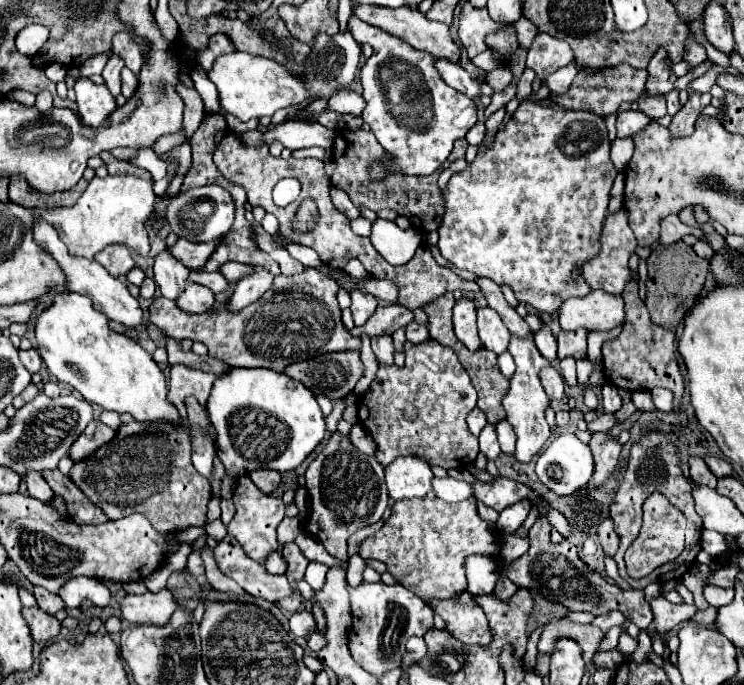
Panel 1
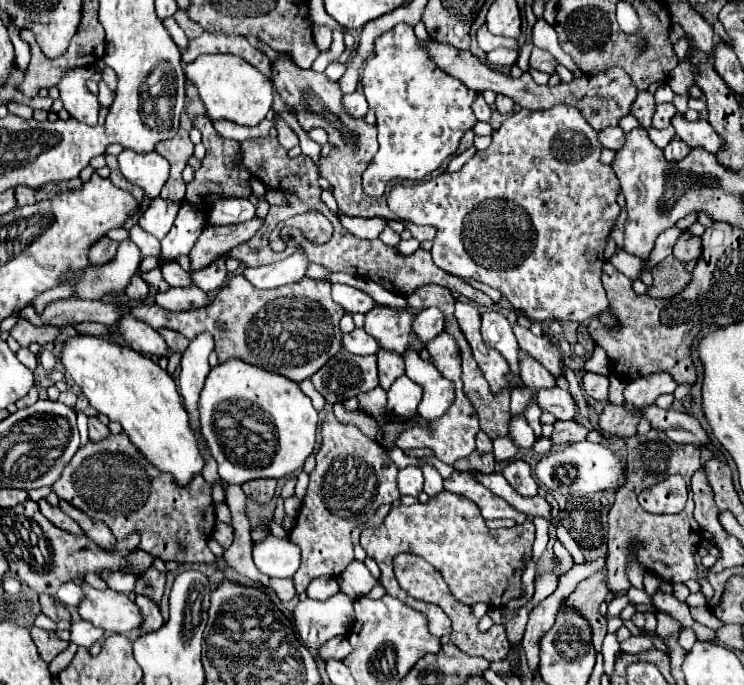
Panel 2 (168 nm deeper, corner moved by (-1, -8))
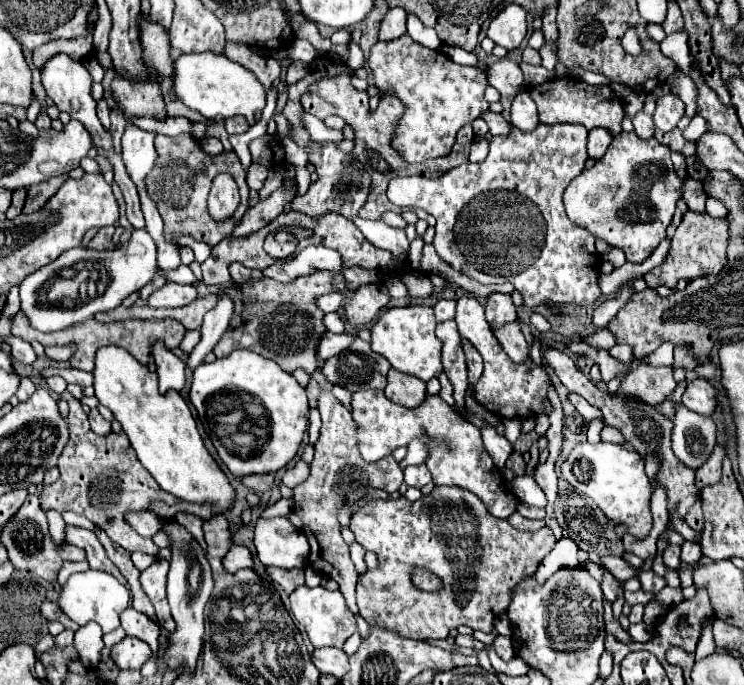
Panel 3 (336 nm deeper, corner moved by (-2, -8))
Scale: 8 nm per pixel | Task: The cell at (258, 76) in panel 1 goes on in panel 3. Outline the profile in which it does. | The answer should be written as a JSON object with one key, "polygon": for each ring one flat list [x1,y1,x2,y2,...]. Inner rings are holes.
{"polygon":[[202,52,178,56,174,60,172,82,178,100,184,102,188,108,198,110,206,120,226,120,242,114,252,122,254,114,260,112,266,104,266,90,254,78,254,74,222,54]]}

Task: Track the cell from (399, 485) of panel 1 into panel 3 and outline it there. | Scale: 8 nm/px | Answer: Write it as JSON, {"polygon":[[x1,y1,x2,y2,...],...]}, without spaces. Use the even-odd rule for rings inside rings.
{"polygon":[[420,464,420,466,408,466,404,470,404,482,408,486,416,486,416,488,422,488,424,484,432,482,432,474,430,470,426,468,426,464]]}

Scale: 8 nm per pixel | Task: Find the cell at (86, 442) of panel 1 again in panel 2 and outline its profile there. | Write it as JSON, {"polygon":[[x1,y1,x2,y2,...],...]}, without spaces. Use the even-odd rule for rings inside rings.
{"polygon":[[97,416,89,418,89,440,97,442,109,434,109,428,97,420]]}

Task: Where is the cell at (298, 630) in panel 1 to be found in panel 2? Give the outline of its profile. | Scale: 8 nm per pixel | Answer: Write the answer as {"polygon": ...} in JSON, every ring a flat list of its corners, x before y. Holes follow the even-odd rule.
{"polygon":[[341,592,325,602,301,600,293,612,297,636,307,648,319,648,329,638,347,634,353,620,353,598]]}

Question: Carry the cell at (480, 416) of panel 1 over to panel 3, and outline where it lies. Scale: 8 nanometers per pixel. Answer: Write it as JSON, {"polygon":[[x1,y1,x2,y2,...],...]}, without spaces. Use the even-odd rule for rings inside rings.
{"polygon":[[382,390,354,392,352,420,358,426,358,450,366,462,376,462,392,454,392,450,398,446,408,446,412,438,418,438,430,452,426,462,436,486,462,486,474,492,496,518,508,518,516,512,518,498,512,494,502,474,494,473,494,462,482,444,480,430,474,428,468,420,456,416,440,396,428,396,418,408,404,408,392,404]]}

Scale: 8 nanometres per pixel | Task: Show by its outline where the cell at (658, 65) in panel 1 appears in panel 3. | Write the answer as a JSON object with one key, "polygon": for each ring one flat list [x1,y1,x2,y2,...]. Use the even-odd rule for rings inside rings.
{"polygon":[[638,112,634,118,632,118,632,124,634,124,634,130,638,134,638,138,652,138,654,136,654,122,652,122,652,116,646,114,646,112]]}

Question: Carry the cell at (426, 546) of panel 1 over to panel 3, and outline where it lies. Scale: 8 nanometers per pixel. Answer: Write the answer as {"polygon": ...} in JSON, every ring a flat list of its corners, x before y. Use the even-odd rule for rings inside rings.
{"polygon":[[434,486,428,496,422,496,416,502,410,502,404,496,388,500,372,498,350,516,350,530,354,532,356,540,366,550,372,550,378,558,378,566,374,570,366,570,366,574,362,574,356,584,360,616,370,626,382,626,402,638,414,640,448,638,448,632,460,624,470,626,472,630,492,632,496,616,506,612,510,604,510,590,522,576,532,576,538,570,542,558,556,544,556,538,548,526,536,532,516,530,508,520,494,518,476,494,470,494,458,486],[414,566,438,576,442,580,442,588,438,592,418,590,412,584]]}

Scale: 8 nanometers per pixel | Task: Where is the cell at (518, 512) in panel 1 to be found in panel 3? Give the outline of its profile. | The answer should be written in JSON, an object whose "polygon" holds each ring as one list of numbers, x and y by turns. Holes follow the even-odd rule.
{"polygon":[[512,452,512,454,510,454,510,458,506,460,506,468,514,470,518,476,522,476,522,474,524,474,524,466,526,466,526,462,524,462,524,458,522,458,522,454,520,454,520,452]]}

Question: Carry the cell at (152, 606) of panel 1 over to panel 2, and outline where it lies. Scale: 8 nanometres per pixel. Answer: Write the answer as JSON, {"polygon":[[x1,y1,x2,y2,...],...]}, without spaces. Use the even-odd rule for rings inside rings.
{"polygon":[[81,584,85,590,85,600,79,604,79,614,83,620,91,622,95,628,114,633,125,633,143,624,141,608,115,590,95,590,87,584]]}

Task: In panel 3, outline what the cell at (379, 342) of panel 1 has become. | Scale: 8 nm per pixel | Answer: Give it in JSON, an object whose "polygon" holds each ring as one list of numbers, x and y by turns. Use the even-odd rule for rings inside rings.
{"polygon":[[390,368,388,386,384,388,384,394,394,404,400,404,406,408,416,408,426,398,426,382]]}

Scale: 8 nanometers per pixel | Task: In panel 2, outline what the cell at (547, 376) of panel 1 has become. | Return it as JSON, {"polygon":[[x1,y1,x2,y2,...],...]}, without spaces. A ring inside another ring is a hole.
{"polygon":[[521,350,519,358,521,358,521,378,523,378,525,386,535,388,535,390,541,390,541,388,549,390,549,388,557,386,557,378,553,374,549,374,549,370,545,370,545,366,541,366,529,354,525,354]]}

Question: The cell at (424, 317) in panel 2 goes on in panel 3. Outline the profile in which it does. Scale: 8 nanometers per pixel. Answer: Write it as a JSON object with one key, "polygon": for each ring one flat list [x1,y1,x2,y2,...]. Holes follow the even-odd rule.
{"polygon":[[438,300,434,306,434,312,436,312,438,322,452,320,454,312,456,312,456,300]]}

